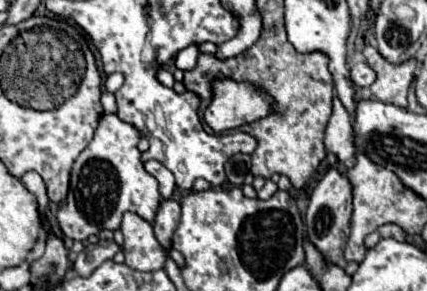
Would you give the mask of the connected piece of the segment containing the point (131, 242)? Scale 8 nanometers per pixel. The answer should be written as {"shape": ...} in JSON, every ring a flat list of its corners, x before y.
{"shape":[[127,212,123,216,121,232,125,236,123,254,125,264,139,272,151,272,161,270,165,266,165,250,157,242,153,234,153,226,145,222,141,216]]}

